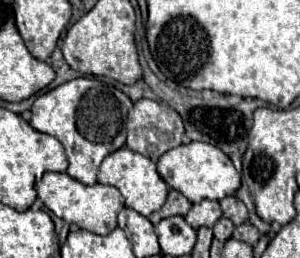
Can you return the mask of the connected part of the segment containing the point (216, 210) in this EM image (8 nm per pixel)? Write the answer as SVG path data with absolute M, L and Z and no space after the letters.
M205 199L205 201L195 203L195 205L191 207L191 211L187 213L185 221L187 221L193 229L199 229L199 227L203 227L203 225L205 225L205 227L213 227L215 221L217 221L221 215L223 215L223 213L221 213L219 203Z

